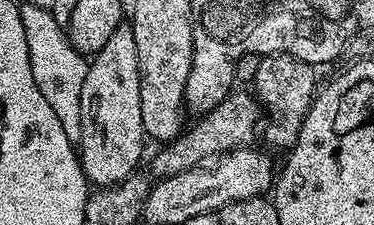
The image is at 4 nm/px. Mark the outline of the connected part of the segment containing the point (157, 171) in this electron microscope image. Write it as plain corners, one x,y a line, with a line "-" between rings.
230,93
226,99
219,101
215,109
204,112
197,124
190,126
180,137
166,142
162,151
153,155
153,160
147,168
148,174
154,180
164,179
166,175
183,173
192,167
202,166
206,162
205,143
209,143
210,156
225,155
228,151
235,151
239,147
248,147
254,142
253,134
258,134
259,124
263,119
263,108
252,94
237,95

